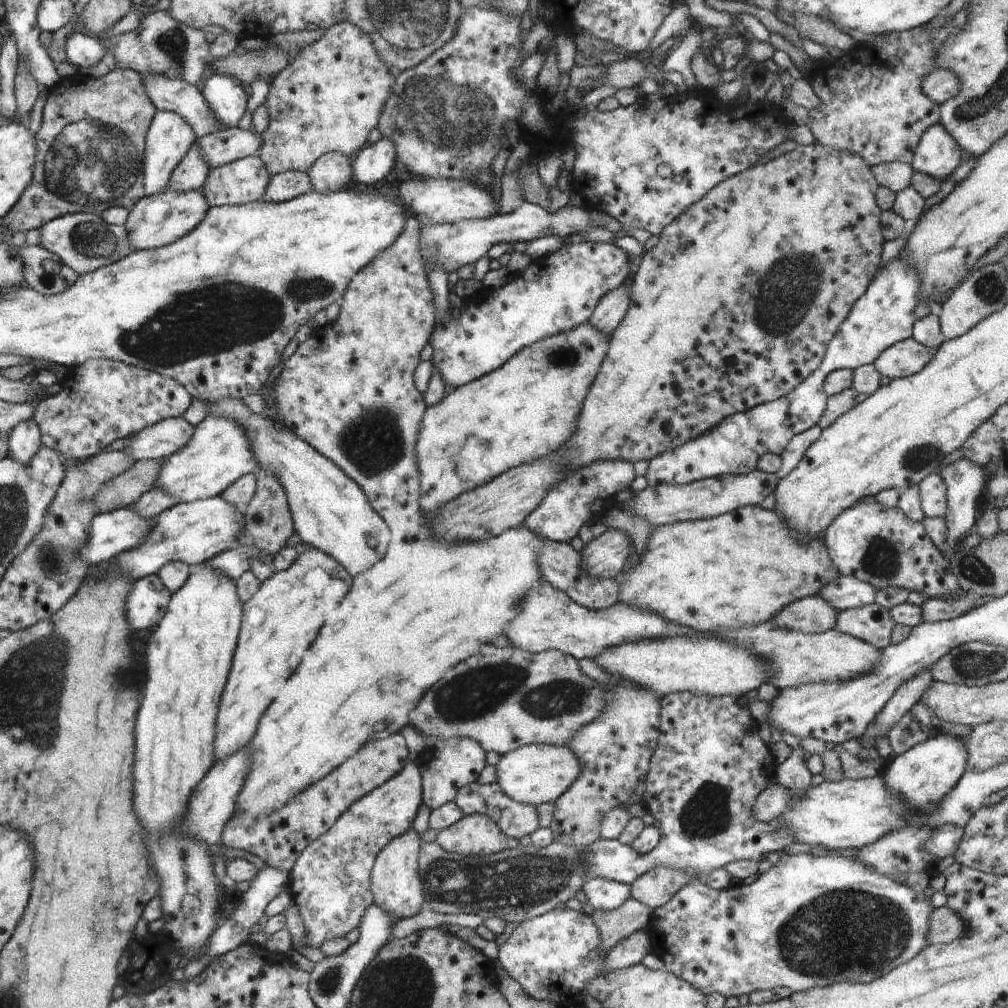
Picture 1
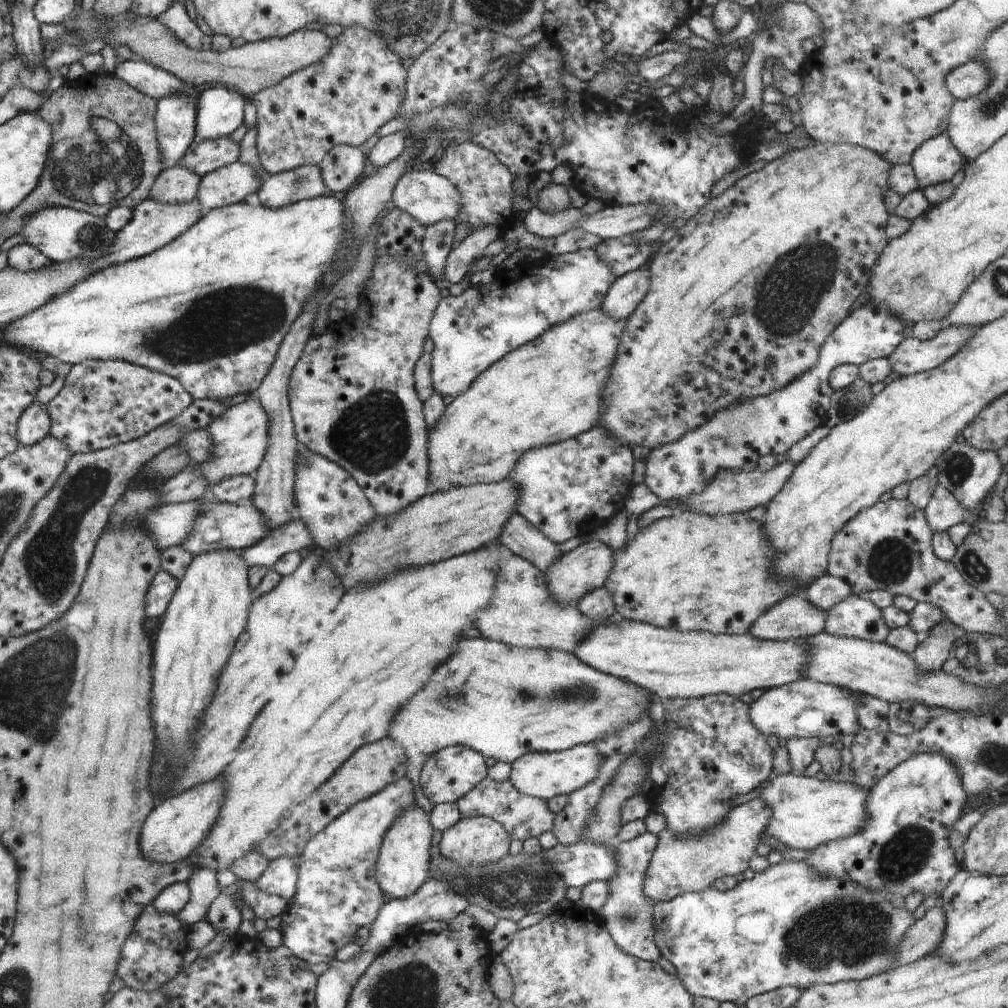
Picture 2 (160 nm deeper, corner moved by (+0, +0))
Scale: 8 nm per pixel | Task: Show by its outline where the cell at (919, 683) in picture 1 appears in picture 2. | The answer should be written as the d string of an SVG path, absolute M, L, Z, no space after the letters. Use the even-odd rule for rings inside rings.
M943 619L932 627L928 637L914 649L912 657L924 672L940 670L956 640L964 634L962 627Z

